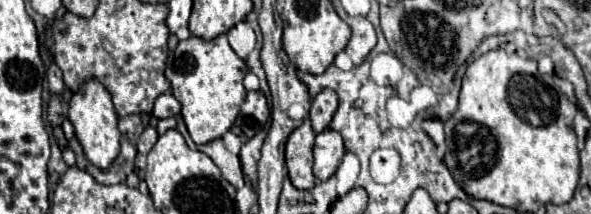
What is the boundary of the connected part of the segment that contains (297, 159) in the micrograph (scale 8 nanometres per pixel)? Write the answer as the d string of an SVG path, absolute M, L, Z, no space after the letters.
M306 118L298 128L294 128L286 142L288 178L298 190L312 190L316 186L316 176L312 174L314 136L310 120Z

